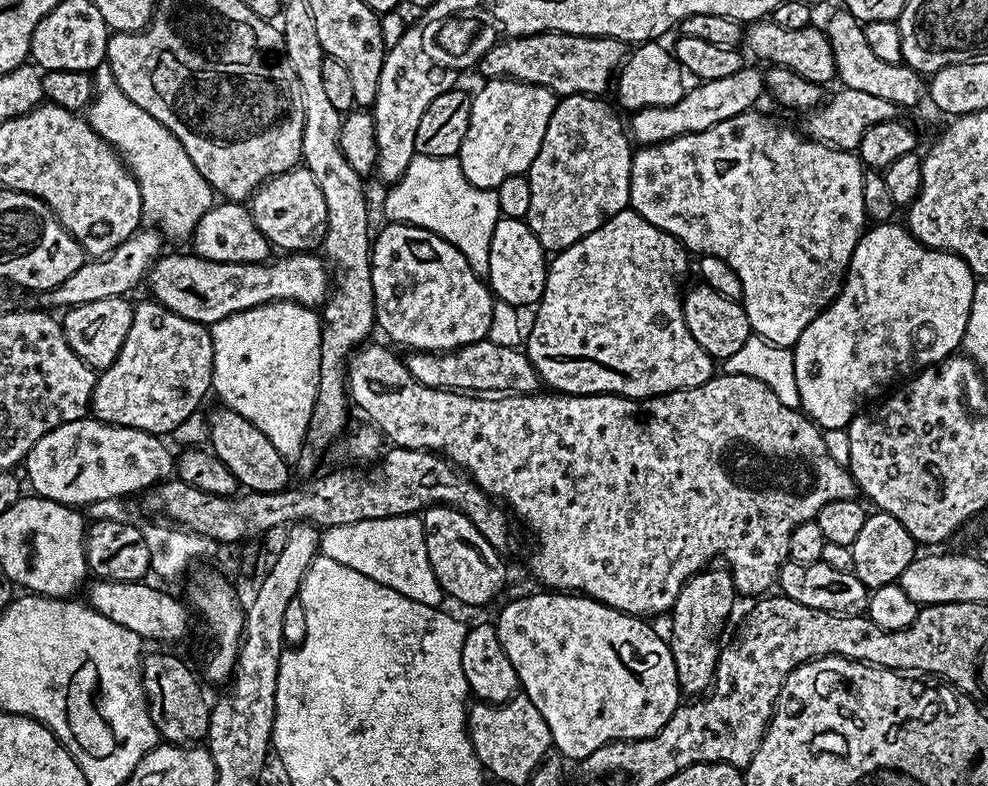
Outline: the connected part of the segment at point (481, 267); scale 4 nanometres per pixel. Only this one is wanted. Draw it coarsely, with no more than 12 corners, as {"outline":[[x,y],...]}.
{"outline":[[456,156],[412,157],[389,221],[438,234],[481,278],[502,219]]}

